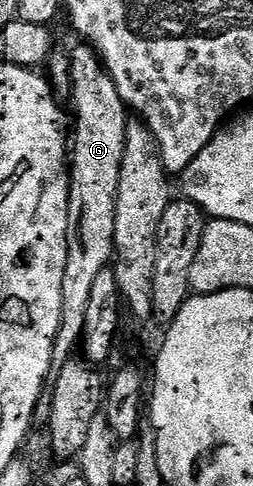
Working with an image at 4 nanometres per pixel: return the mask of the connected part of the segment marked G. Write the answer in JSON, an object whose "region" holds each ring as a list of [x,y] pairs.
{"region":[[[85,43],[78,44],[73,53],[70,52],[71,90],[69,97],[73,99],[73,109],[77,117],[75,137],[71,139],[69,157],[70,205],[69,229],[67,230],[67,264],[65,265],[65,281],[61,281],[61,325],[57,329],[57,337],[53,345],[51,358],[51,375],[61,373],[61,369],[73,358],[71,351],[80,346],[85,329],[85,313],[89,309],[89,296],[93,290],[95,278],[112,266],[115,250],[116,233],[116,197],[117,185],[120,184],[121,157],[124,156],[125,133],[129,122],[129,113],[117,93],[116,86],[102,67],[98,55]]]}

